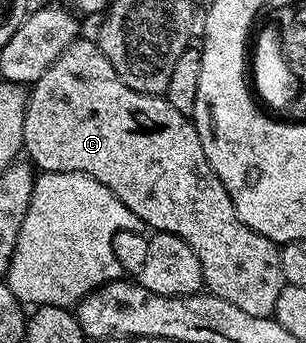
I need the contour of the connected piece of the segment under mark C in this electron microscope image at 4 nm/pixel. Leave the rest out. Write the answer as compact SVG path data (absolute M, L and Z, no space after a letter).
M78 40L71 43L59 56L59 60L55 60L55 64L51 64L51 68L47 68L47 72L43 72L43 76L39 76L39 80L33 83L28 91L28 96L29 103L23 120L23 140L25 141L23 150L26 155L29 153L28 161L38 171L47 174L51 172L79 172L99 180L99 184L103 184L103 188L111 188L111 192L115 192L117 199L137 217L138 223L145 225L146 222L150 226L148 229L153 232L179 236L179 240L183 240L183 244L187 244L187 248L191 248L195 252L195 256L199 256L199 268L203 272L203 286L208 293L227 300L227 304L235 304L235 308L247 312L247 316L268 318L272 315L275 304L279 300L279 292L287 285L281 267L281 252L278 243L247 228L247 224L243 224L243 220L239 220L239 216L235 212L235 204L231 200L227 188L223 188L219 176L213 171L203 152L199 132L193 127L190 115L179 112L179 108L171 108L171 104L164 96L140 94L127 88L127 84L123 84L119 80L115 68L111 68L111 60L107 60L107 56L103 56L101 47L93 40L89 40L89 42Z

